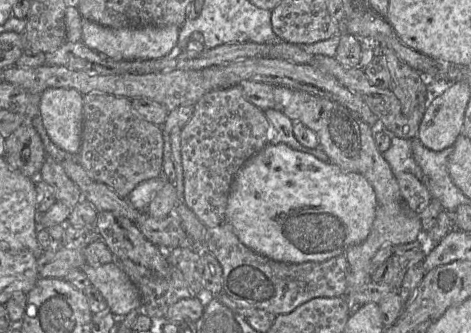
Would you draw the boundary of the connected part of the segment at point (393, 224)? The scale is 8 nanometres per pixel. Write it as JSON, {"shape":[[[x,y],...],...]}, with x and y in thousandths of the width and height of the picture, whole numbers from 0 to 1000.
{"shape":[[[624,270],[618,306],[599,336],[620,363],[641,366],[673,402],[677,441],[696,465],[701,489],[732,517],[769,526],[792,562],[798,586],[798,643],[788,694],[769,730],[745,739],[730,763],[739,787],[737,880],[762,868],[788,844],[786,790],[809,742],[866,733],[896,712],[892,646],[873,634],[858,610],[843,538],[798,438],[794,387],[758,342],[699,294],[637,270]]]}

